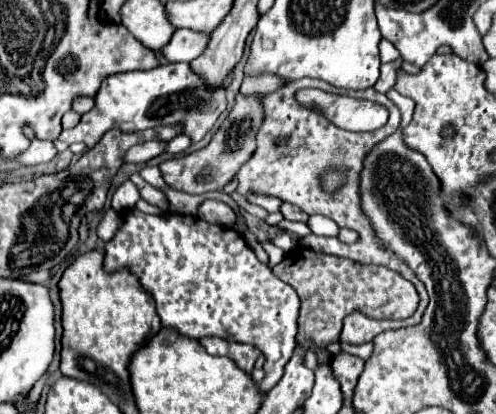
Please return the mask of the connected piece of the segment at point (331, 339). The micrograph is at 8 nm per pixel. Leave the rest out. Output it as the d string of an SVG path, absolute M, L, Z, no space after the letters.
M303 245L285 253L283 261L273 267L273 273L291 285L301 299L297 319L299 331L295 339L307 351L313 347L325 349L329 343L337 343L343 319L349 313L361 311L371 319L407 319L415 313L419 303L413 283L395 271L379 265L363 265L345 257L333 257Z

